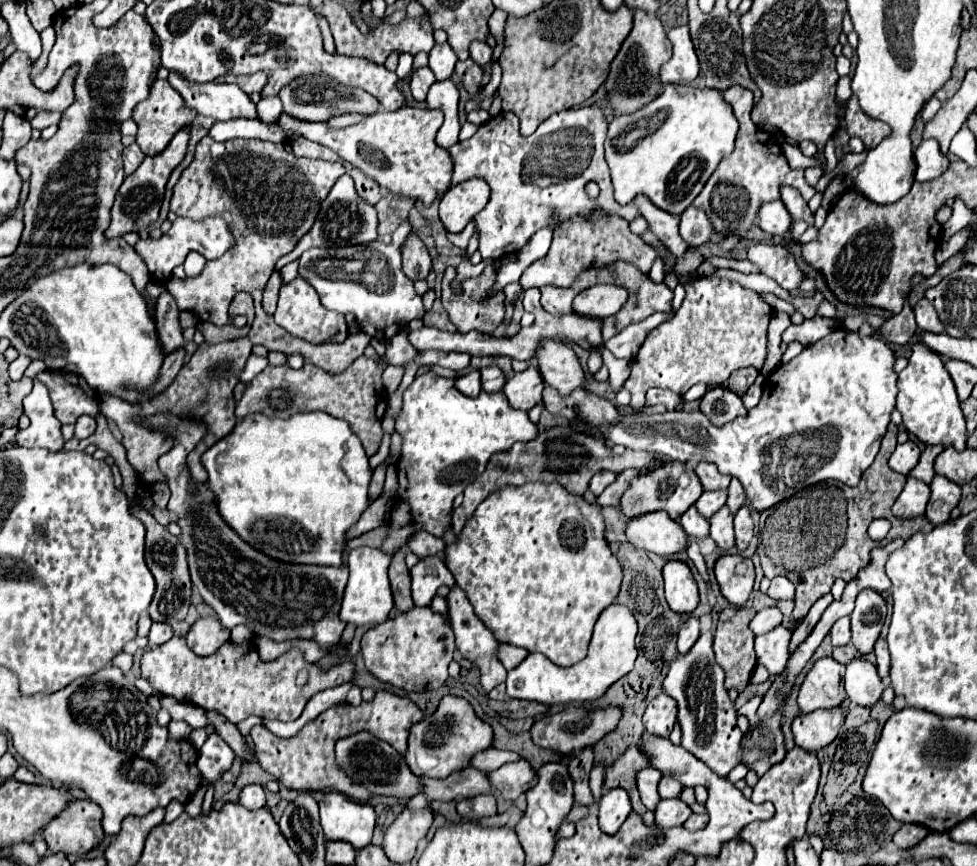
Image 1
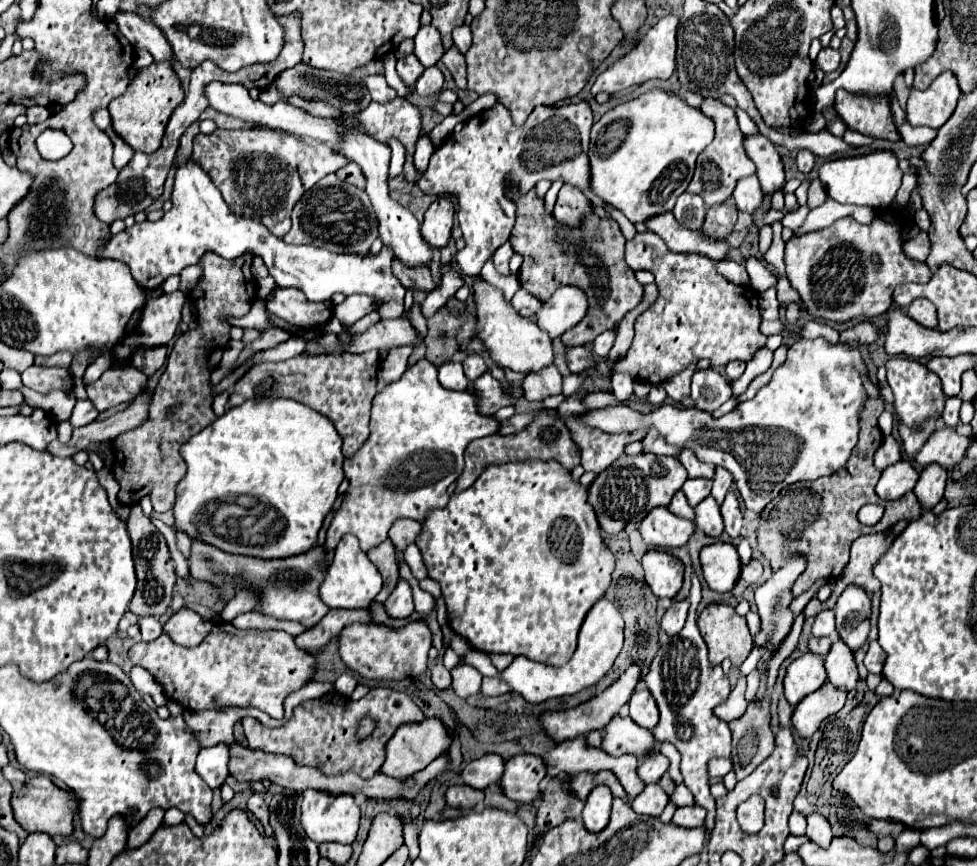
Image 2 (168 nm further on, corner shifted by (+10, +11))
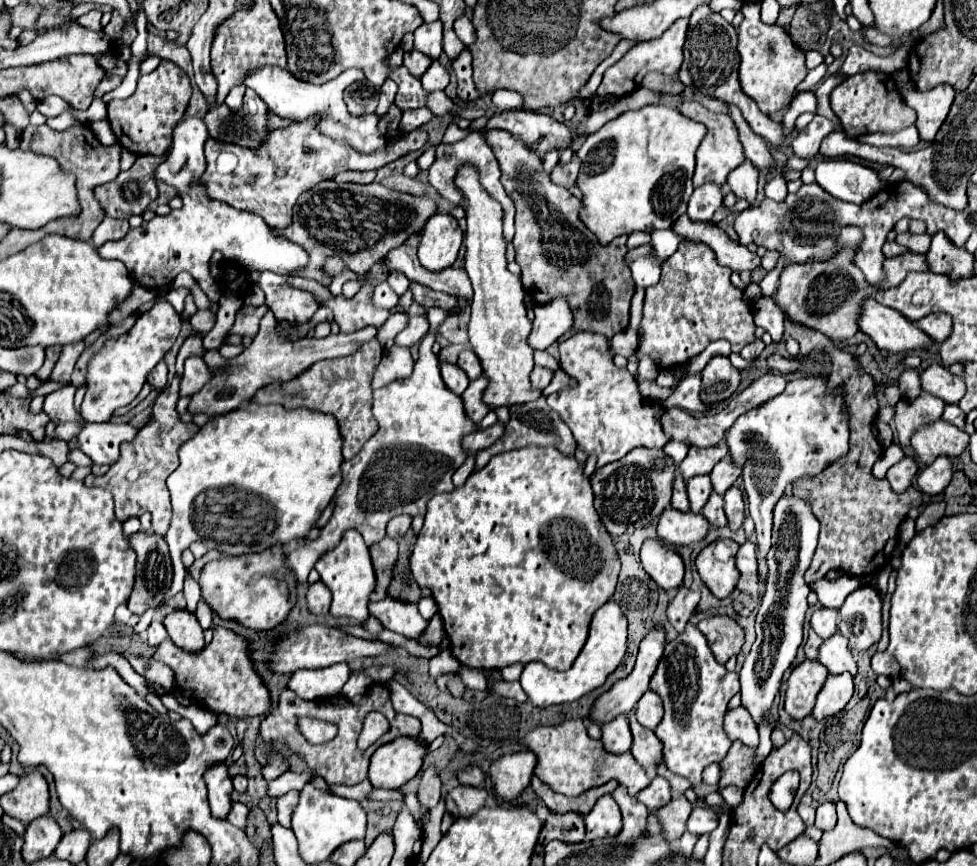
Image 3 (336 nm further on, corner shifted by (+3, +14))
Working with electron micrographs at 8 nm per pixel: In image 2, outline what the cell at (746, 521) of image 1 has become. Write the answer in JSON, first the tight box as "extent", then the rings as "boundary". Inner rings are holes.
{"extent":[722,492,742,538],"boundary":[[[730,492],[722,502],[722,518],[724,518],[724,530],[730,534],[730,538],[738,538],[742,530],[742,512],[734,492]]]}

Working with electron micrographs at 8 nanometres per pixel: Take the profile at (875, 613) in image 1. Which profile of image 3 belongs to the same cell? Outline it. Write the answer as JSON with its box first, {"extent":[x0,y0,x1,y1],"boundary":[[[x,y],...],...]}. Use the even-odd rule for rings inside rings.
{"extent":[839,587,881,651],"boundary":[[[859,587],[839,609],[839,631],[849,639],[849,649],[865,651],[881,639],[881,597],[877,589]]]}

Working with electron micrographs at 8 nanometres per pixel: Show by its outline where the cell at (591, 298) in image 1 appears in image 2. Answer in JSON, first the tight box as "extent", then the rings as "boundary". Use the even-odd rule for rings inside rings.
{"extent":[536,286,588,338],"boundary":[[[564,286],[558,288],[542,310],[536,314],[536,324],[550,334],[550,338],[562,336],[576,326],[588,312],[588,296],[582,288]]]}

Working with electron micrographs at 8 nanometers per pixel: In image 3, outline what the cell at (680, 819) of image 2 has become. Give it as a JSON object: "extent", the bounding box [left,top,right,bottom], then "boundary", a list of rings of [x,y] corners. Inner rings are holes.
{"extent":[687,807,719,835],"boundary":[[[695,807],[693,813],[689,815],[689,821],[687,821],[687,829],[695,835],[711,833],[717,825],[719,825],[719,815],[715,811],[703,809],[703,807]]]}

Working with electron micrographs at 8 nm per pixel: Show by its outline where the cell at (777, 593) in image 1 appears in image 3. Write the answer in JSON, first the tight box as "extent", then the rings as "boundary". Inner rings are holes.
{"extent":[735,541,757,573],"boundary":[[[745,541],[737,555],[735,555],[735,563],[737,563],[737,569],[741,573],[757,573],[757,559],[755,559],[755,545],[751,541]]]}

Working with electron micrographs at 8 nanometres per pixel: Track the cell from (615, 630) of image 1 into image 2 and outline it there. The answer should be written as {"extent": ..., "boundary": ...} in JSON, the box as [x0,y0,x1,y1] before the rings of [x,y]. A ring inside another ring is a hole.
{"extent":[465,598,624,702],"boundary":[[[600,598],[600,602],[594,608],[590,608],[590,612],[586,614],[586,620],[580,628],[578,648],[576,648],[574,656],[562,666],[548,666],[542,662],[534,662],[528,656],[516,656],[508,668],[496,670],[496,666],[492,664],[487,654],[477,650],[467,653],[465,663],[474,666],[484,677],[498,676],[498,678],[502,678],[514,692],[522,694],[528,702],[544,702],[548,698],[576,694],[592,684],[596,684],[612,668],[614,660],[618,658],[618,654],[622,650],[622,642],[624,642],[624,620],[622,620],[620,612],[610,600]]]}

